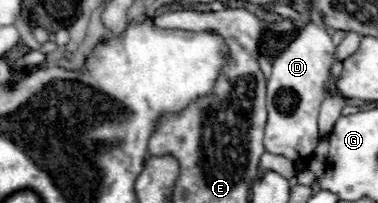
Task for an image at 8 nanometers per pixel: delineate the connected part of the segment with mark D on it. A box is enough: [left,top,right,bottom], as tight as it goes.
[264,21,336,165]

